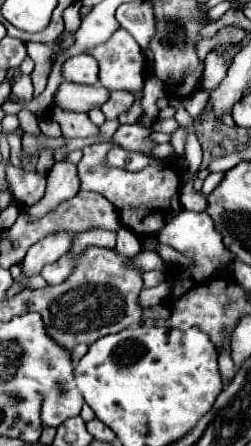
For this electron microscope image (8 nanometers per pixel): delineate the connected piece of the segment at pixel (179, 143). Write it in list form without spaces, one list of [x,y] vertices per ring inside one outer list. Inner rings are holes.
[[[180,126],[174,134],[172,134],[172,146],[176,150],[176,156],[184,156],[184,138],[186,138],[186,130]]]

